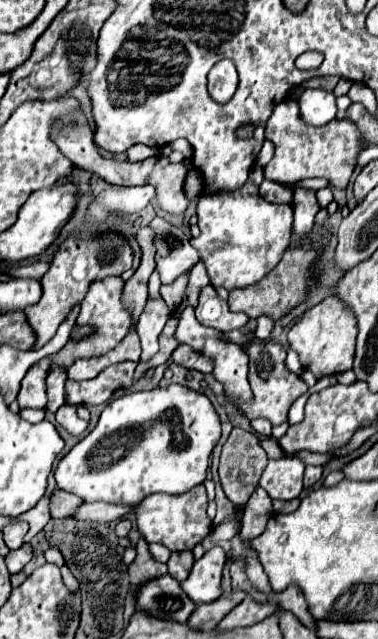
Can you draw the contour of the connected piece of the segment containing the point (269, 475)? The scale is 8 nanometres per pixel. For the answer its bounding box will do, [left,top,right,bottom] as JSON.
[260,457,306,501]

